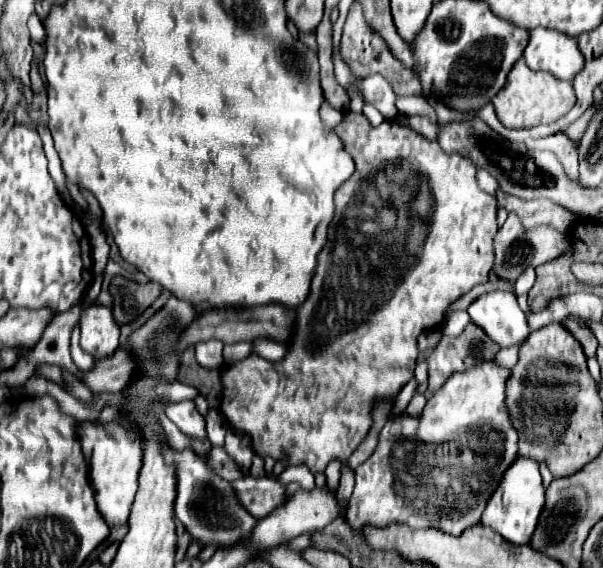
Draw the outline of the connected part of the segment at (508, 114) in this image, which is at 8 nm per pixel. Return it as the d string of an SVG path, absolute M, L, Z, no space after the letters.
M520 59L508 73L506 85L492 99L502 125L510 129L530 129L538 123L554 123L574 107L574 89L570 81L562 81L548 71L532 71Z

